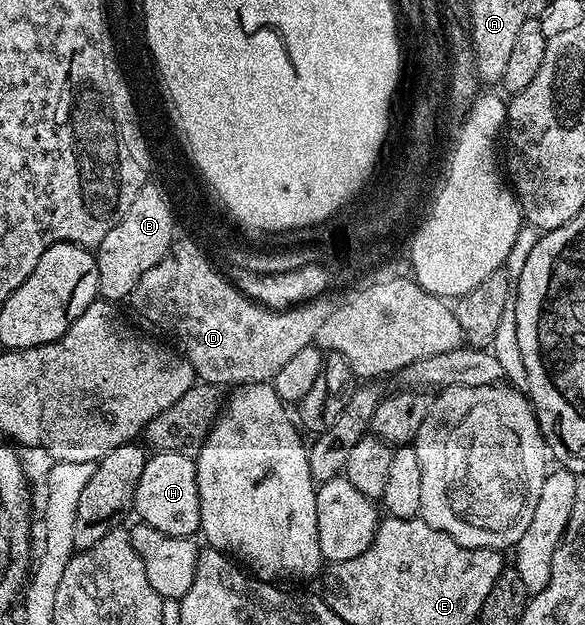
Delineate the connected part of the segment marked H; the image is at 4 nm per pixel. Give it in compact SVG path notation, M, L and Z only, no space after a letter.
M156 451L147 458L144 474L140 477L140 485L136 485L133 514L152 529L160 529L160 533L168 533L168 537L184 537L189 539L199 534L200 493L196 485L196 462L191 456L175 451Z

